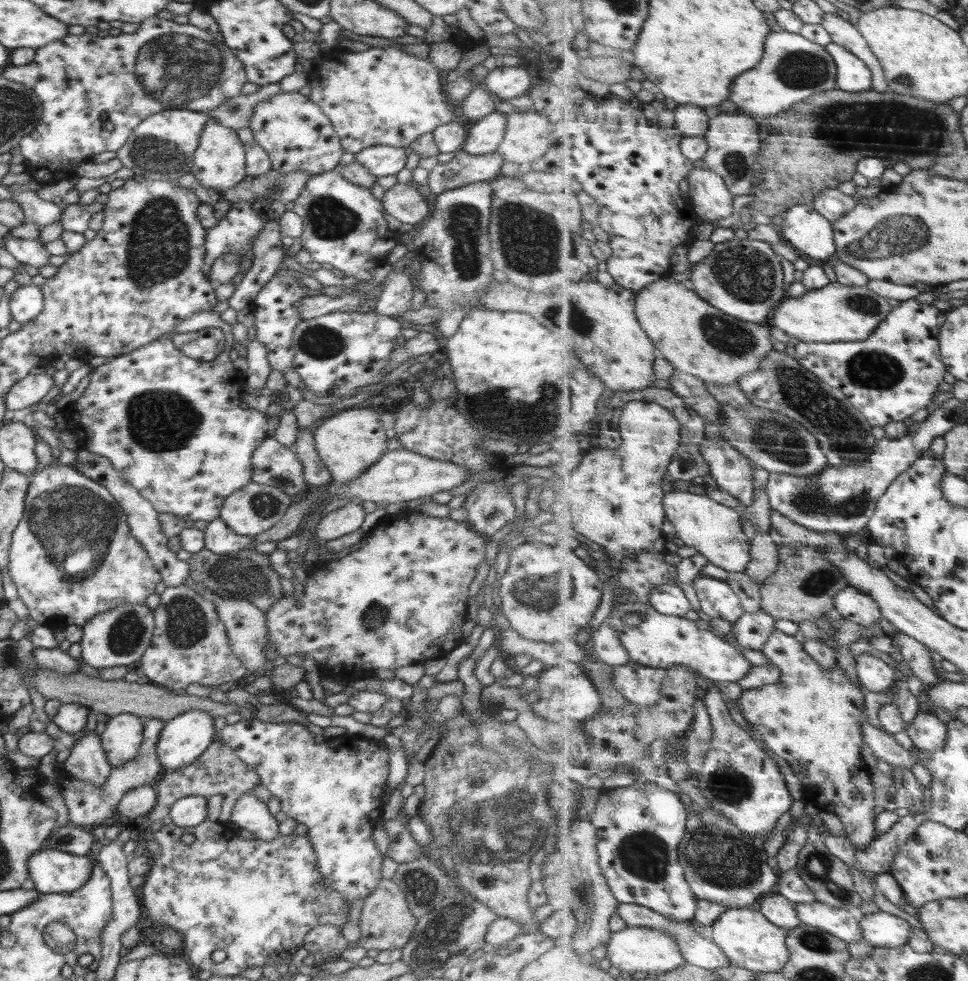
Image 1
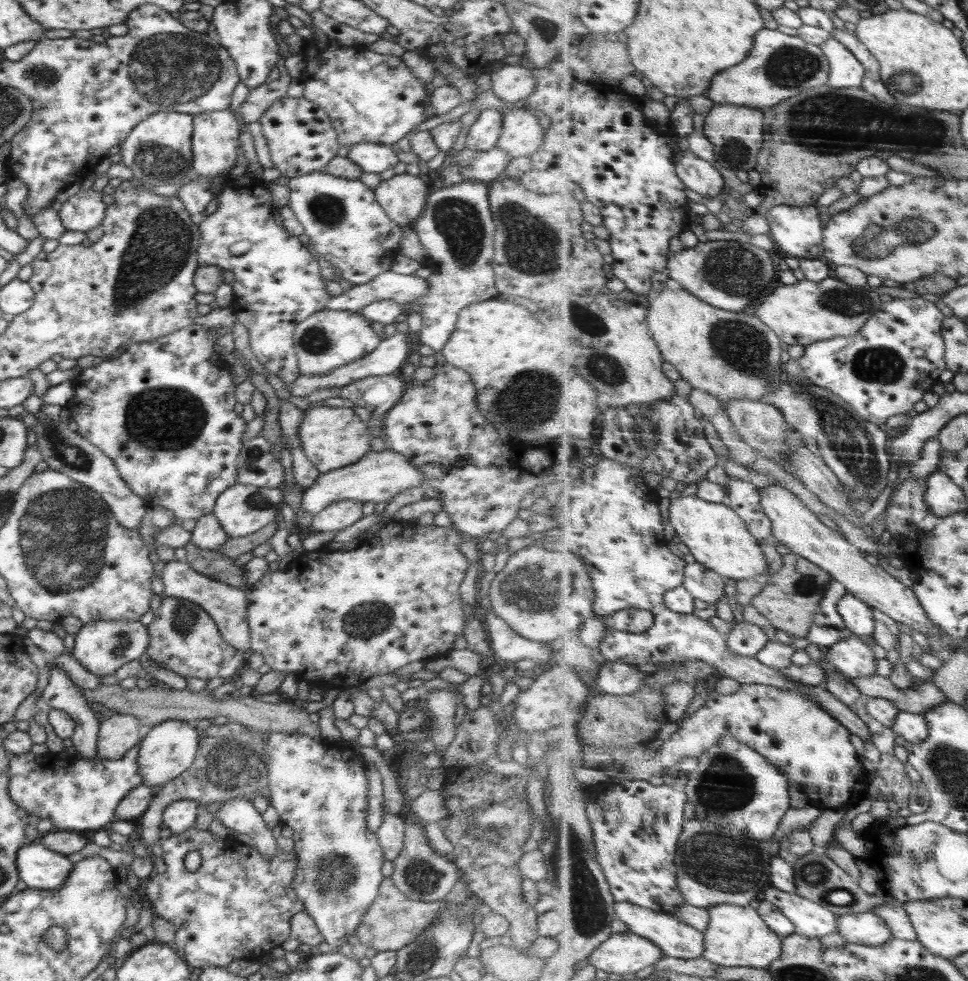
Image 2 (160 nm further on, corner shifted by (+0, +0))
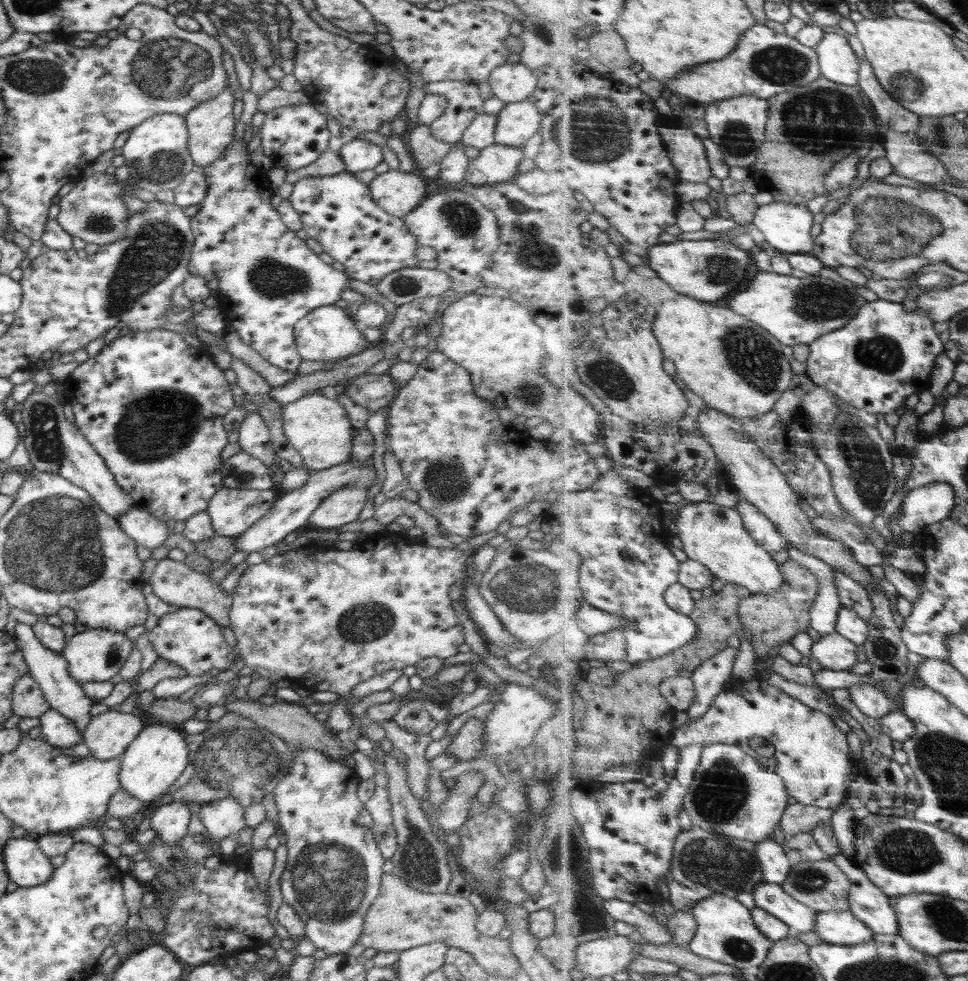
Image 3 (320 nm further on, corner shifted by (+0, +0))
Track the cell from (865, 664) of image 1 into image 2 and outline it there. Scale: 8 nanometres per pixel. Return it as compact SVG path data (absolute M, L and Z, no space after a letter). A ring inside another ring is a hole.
M858 637L833 644L828 649L827 658L851 678L878 674L874 650L864 642L864 639Z

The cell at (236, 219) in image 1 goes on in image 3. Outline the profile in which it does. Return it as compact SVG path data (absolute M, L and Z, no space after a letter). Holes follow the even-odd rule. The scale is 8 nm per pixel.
M234 139L220 158L202 167L207 182L206 198L202 200L199 211L191 218L194 242L187 267L190 274L203 276L208 281L218 278L218 307L224 311L229 326L244 344L256 350L273 366L296 375L301 358L296 350L293 334L295 325L308 311L338 302L343 291L350 289L350 278L345 271L334 269L331 264L322 261L306 245L305 240L300 239L282 222L278 211L270 203L273 191L267 172L248 159L247 141L248 139Z

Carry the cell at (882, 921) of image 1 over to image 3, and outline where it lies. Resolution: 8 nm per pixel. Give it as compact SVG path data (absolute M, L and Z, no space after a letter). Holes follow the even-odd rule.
M851 910L821 912L817 918L815 931L824 943L864 944L874 940L877 933Z

